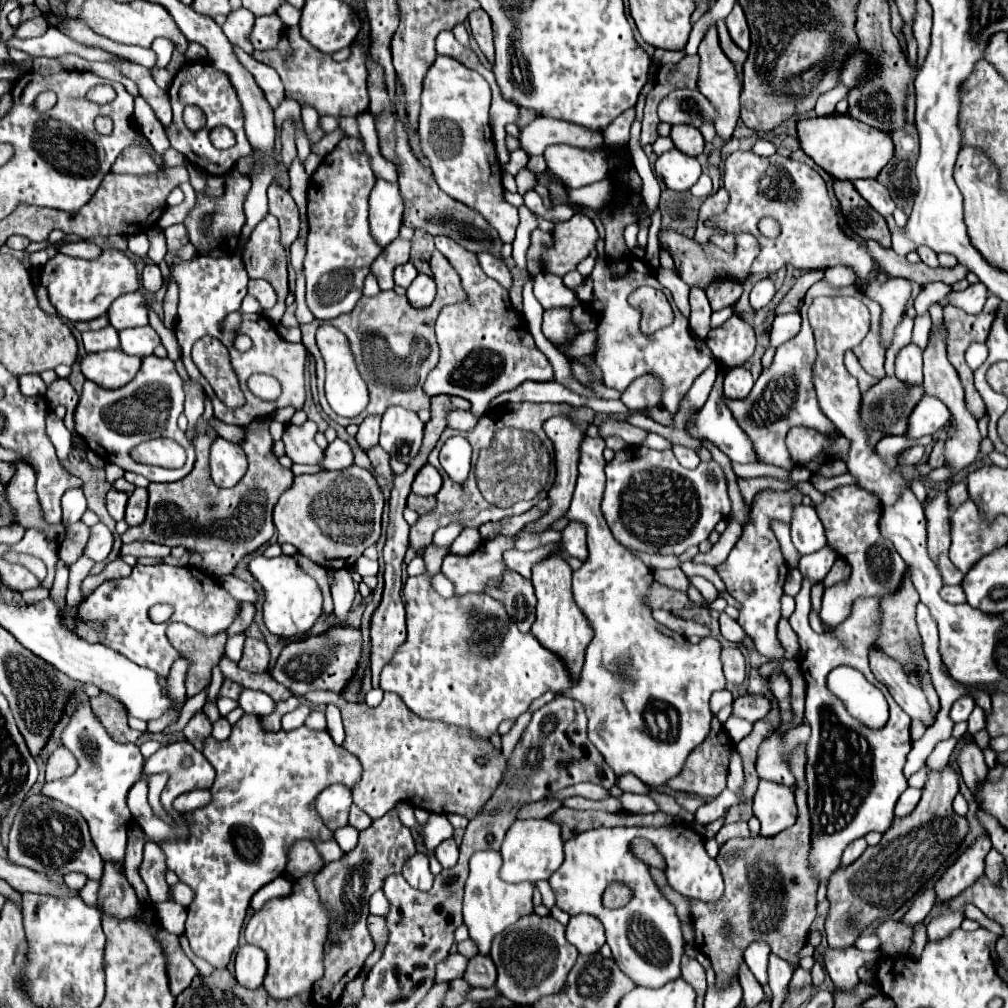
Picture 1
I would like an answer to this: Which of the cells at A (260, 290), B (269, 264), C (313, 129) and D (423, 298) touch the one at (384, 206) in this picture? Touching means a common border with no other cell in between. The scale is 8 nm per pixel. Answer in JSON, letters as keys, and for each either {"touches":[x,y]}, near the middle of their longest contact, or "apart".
{"A":"apart","B":"apart","C":"apart","D":"apart"}

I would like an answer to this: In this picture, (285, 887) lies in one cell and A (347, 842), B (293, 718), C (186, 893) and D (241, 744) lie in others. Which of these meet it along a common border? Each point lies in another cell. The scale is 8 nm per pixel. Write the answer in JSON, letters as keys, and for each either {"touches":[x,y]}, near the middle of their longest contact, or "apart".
{"A":"apart","B":"apart","C":"apart","D":{"touches":[262,886]}}

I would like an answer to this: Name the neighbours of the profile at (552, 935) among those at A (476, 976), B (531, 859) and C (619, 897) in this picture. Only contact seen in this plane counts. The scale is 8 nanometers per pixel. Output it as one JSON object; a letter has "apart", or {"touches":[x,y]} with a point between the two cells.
{"A":{"touches":[495,968]},"B":"apart","C":"apart"}

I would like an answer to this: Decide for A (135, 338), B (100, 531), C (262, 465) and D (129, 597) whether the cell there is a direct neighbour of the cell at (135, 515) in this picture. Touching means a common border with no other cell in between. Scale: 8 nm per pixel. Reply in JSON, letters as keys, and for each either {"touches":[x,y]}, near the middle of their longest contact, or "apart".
{"A":"apart","B":"apart","C":{"touches":[146,510]},"D":"apart"}

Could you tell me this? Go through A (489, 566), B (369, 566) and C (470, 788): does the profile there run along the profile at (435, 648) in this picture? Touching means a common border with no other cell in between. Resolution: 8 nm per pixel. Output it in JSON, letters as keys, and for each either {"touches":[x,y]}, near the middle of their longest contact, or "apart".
{"A":{"touches":[469,593]},"B":"apart","C":{"touches":[435,719]}}

